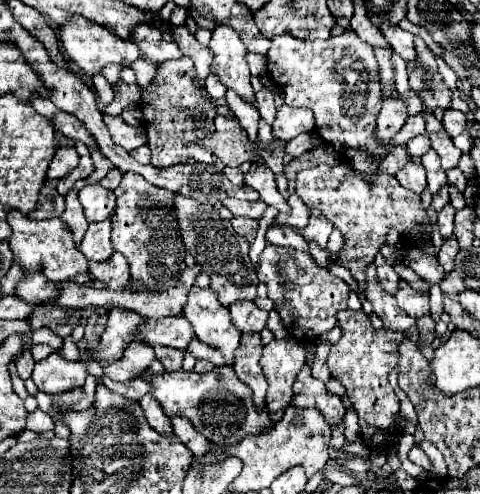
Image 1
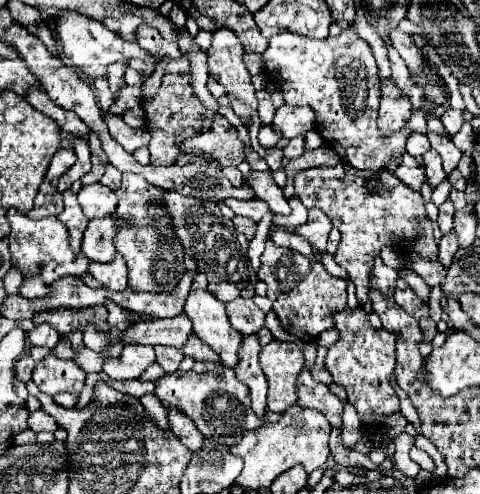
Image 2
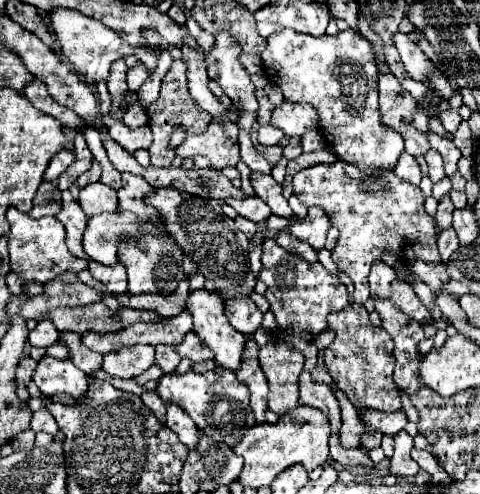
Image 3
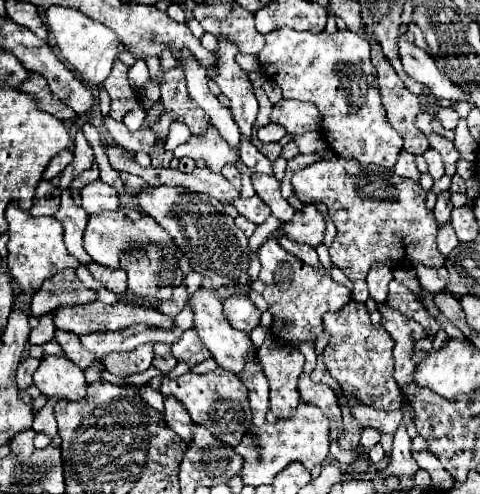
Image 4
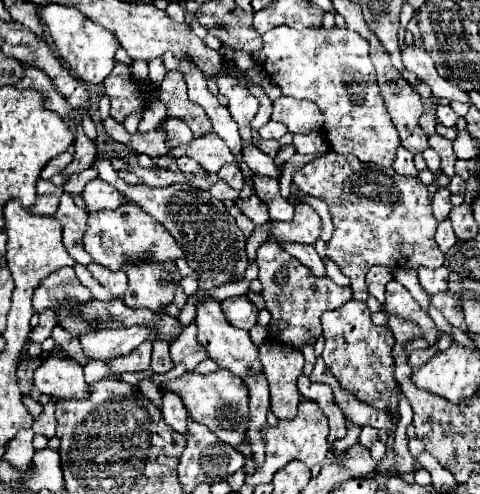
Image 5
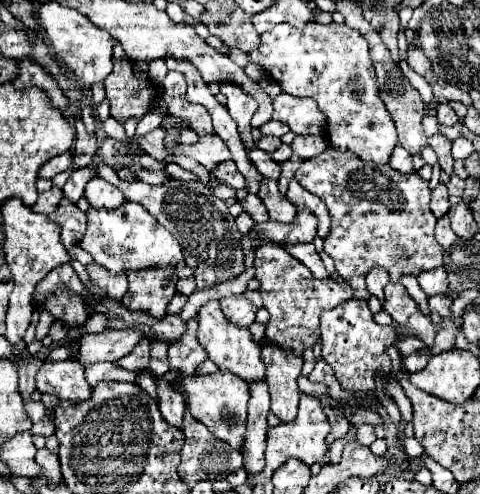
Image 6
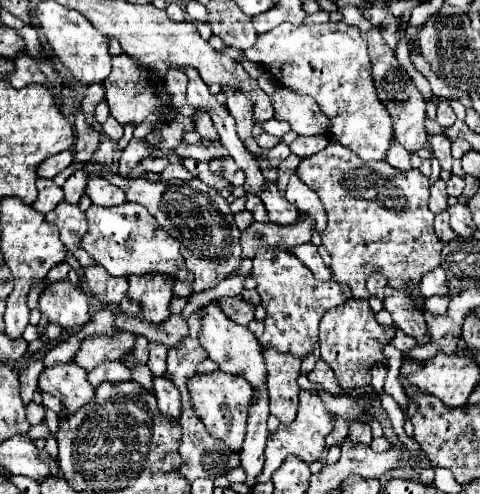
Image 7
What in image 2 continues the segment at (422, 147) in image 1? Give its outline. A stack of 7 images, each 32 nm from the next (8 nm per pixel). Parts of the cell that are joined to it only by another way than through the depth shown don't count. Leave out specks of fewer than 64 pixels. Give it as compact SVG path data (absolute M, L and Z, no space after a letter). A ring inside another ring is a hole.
M412 132L406 140L406 152L410 156L422 156L430 150L430 144L428 144L428 138L426 134L418 134L418 132Z

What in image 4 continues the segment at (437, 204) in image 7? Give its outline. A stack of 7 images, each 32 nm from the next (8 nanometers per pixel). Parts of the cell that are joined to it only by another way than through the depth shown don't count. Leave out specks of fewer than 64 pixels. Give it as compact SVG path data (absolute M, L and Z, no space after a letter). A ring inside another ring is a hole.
M440 192L436 196L436 204L434 204L434 216L436 216L438 224L446 224L450 220L450 212L452 212L450 192Z

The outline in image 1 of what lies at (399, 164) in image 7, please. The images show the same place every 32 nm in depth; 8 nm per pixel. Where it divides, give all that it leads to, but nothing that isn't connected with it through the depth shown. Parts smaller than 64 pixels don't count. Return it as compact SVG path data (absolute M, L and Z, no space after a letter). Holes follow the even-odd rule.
M408 158L404 168L400 168L396 172L396 178L404 188L408 188L416 194L422 194L422 190L426 188L426 170L422 164L416 164L412 158Z

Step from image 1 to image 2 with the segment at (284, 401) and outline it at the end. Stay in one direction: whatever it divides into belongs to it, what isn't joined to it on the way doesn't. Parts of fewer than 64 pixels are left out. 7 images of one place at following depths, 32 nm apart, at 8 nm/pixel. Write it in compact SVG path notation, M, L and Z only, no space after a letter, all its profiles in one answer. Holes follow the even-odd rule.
M272 340L260 352L260 366L268 380L268 410L284 414L296 404L296 378L304 368L304 354L294 342Z

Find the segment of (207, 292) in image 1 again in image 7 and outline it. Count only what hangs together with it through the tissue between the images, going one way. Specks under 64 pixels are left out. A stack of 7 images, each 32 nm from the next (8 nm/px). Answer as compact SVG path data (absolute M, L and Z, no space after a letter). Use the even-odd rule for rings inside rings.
M210 302L204 306L204 316L202 316L202 332L200 332L200 344L208 352L208 358L214 360L222 372L226 374L238 374L244 376L254 388L260 388L266 384L266 366L262 360L262 348L256 340L256 336L246 328L230 320L216 302Z

